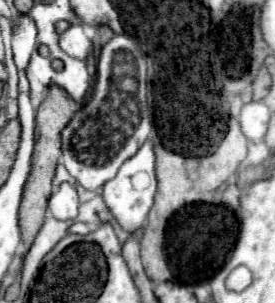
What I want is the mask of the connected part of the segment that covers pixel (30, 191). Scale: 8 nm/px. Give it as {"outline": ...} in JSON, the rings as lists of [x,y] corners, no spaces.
{"outline":[[[53,87],[47,99],[39,105],[37,111],[37,125],[35,125],[35,153],[33,153],[33,163],[31,163],[31,173],[27,177],[25,189],[23,189],[23,199],[19,207],[19,229],[21,229],[21,239],[27,247],[31,247],[37,231],[41,229],[45,221],[45,211],[47,211],[47,201],[51,197],[51,183],[55,175],[57,161],[61,157],[61,131],[67,127],[71,117],[79,111],[77,103],[61,89]]]}

